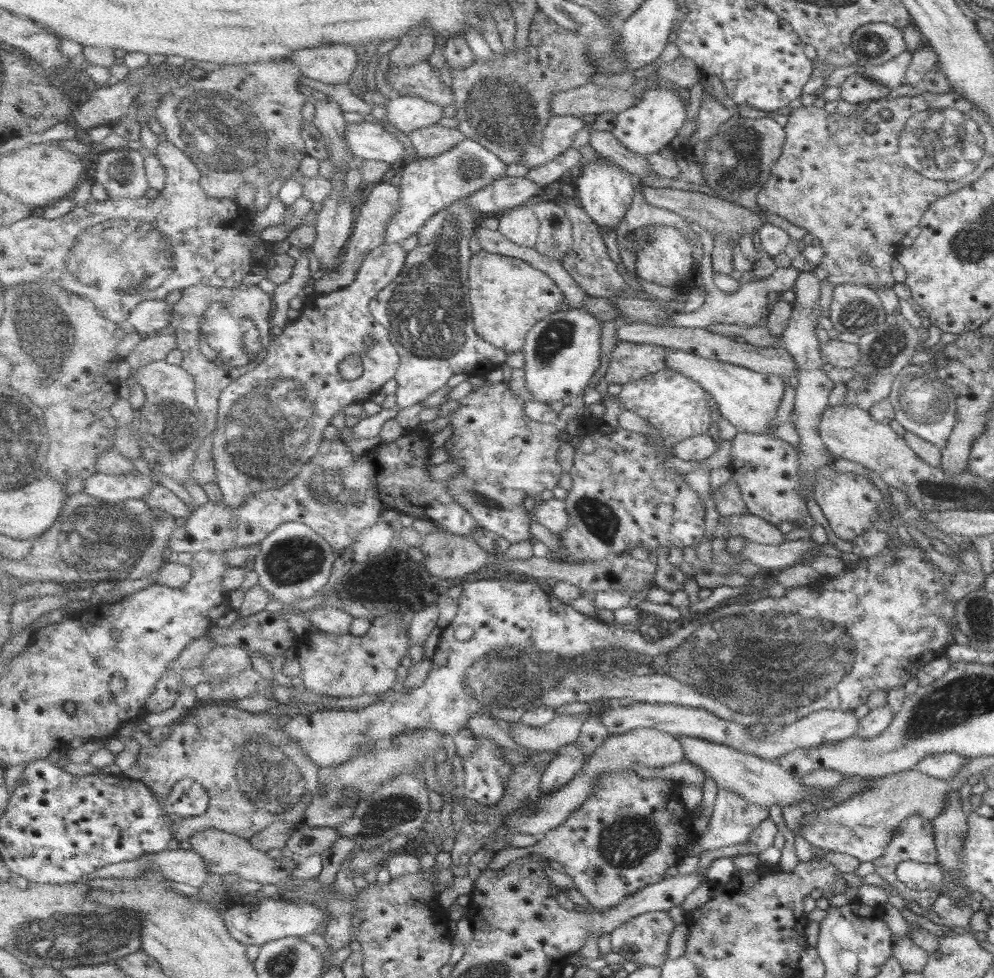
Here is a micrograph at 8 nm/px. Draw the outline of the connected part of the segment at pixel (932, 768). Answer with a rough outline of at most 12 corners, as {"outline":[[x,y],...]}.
{"outline":[[954,752],[924,756],[914,766],[949,780],[969,760]]}

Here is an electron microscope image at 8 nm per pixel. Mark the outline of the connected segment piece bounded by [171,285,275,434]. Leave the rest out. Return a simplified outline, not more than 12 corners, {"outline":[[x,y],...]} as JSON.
{"outline":[[193,285],[175,303],[180,364],[205,431],[268,350],[272,295]]}

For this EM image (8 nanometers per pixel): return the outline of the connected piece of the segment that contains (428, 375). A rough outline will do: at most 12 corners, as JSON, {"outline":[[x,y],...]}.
{"outline":[[466,198],[428,220],[404,271],[373,299],[400,353],[396,409],[375,438],[455,374],[485,377],[508,352],[481,338]]}

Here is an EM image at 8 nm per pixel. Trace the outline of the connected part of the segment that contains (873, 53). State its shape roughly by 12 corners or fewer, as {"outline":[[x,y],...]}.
{"outline":[[868,23],[849,42],[859,66],[905,51],[892,25]]}

